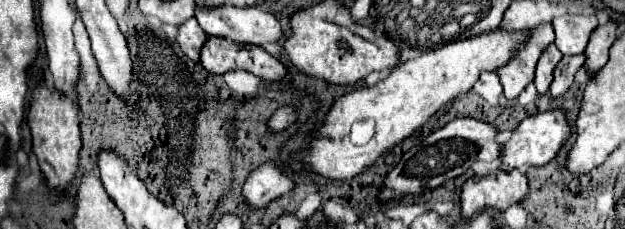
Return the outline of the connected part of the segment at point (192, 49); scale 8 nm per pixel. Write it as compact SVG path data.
M189 18L185 24L179 26L179 34L177 34L177 42L183 50L185 56L189 56L193 62L199 62L201 56L201 48L205 44L209 36L205 36L203 28L197 24L195 18Z

